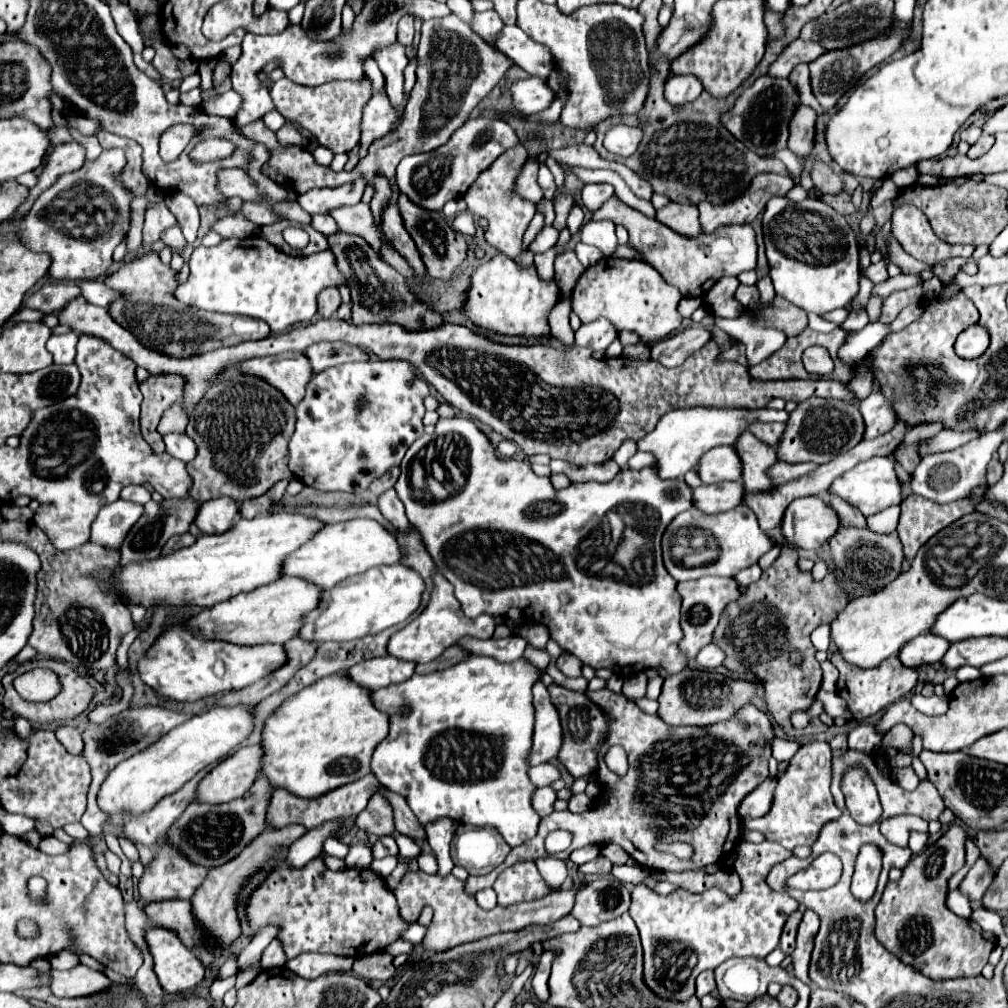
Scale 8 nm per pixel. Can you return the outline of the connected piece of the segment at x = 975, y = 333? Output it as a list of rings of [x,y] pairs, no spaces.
[[[971,325],[955,341],[955,353],[961,359],[977,359],[989,347],[989,333],[981,325]]]

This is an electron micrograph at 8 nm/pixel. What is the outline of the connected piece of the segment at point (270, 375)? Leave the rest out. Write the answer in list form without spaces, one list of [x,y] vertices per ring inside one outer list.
[[[281,353],[271,357],[255,357],[243,363],[241,373],[257,375],[279,389],[291,405],[305,397],[305,387],[313,377],[313,369],[305,353]]]

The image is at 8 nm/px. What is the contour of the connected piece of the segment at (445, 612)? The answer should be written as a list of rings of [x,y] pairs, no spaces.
[[[435,575],[435,589],[431,593],[431,601],[427,609],[413,619],[407,627],[397,631],[387,645],[387,651],[399,659],[405,661],[417,661],[417,663],[429,663],[437,659],[445,649],[453,647],[463,637],[477,637],[477,639],[489,639],[495,631],[495,619],[489,615],[481,615],[477,619],[467,619],[461,611],[459,601],[453,595],[453,585],[443,577]]]

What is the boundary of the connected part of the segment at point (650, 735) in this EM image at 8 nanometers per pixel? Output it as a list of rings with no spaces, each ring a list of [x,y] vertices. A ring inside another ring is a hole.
[[[601,689],[601,691],[589,691],[589,697],[601,709],[605,709],[605,713],[609,717],[613,717],[611,731],[609,731],[609,735],[599,751],[599,767],[597,767],[597,777],[603,783],[603,791],[605,793],[611,791],[609,803],[601,809],[591,809],[591,811],[581,813],[581,815],[573,815],[573,813],[565,811],[565,813],[551,813],[549,817],[543,817],[537,835],[531,841],[527,841],[519,847],[513,847],[509,857],[503,861],[503,865],[499,865],[497,869],[493,869],[491,873],[487,873],[483,877],[469,877],[467,879],[469,893],[477,893],[479,889],[491,887],[495,883],[497,875],[503,869],[507,869],[509,865],[515,865],[519,861],[537,861],[541,857],[547,857],[547,851],[543,847],[545,837],[557,829],[565,829],[573,835],[569,849],[565,853],[555,855],[559,859],[567,859],[567,855],[571,851],[585,847],[585,845],[617,843],[639,865],[645,865],[651,871],[701,869],[705,865],[719,863],[723,857],[727,857],[737,847],[737,841],[739,841],[741,831],[743,831],[743,823],[739,819],[737,809],[739,809],[741,801],[767,779],[767,761],[771,757],[771,741],[775,737],[775,731],[773,731],[769,717],[763,711],[759,711],[755,705],[747,705],[739,711],[741,723],[737,719],[731,719],[731,721],[723,721],[717,725],[709,725],[709,727],[671,727],[665,721],[661,721],[661,717],[643,713],[637,707],[637,703],[629,701],[623,693],[613,693],[611,689]],[[751,741],[757,741],[757,747],[751,747]],[[611,745],[621,745],[627,751],[629,771],[625,777],[617,777],[605,765],[605,753]],[[677,841],[689,843],[693,847],[695,853],[691,859],[679,859],[679,857],[669,855],[669,853],[659,849],[661,843],[677,843]]]

